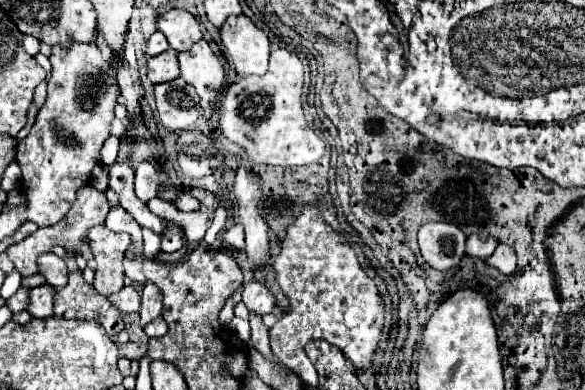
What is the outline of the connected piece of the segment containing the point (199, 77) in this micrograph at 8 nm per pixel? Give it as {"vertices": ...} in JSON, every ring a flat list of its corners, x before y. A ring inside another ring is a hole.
{"vertices":[[201,39,189,51,179,53,181,77,191,83,203,103,215,103,225,85,225,69,209,43]]}

